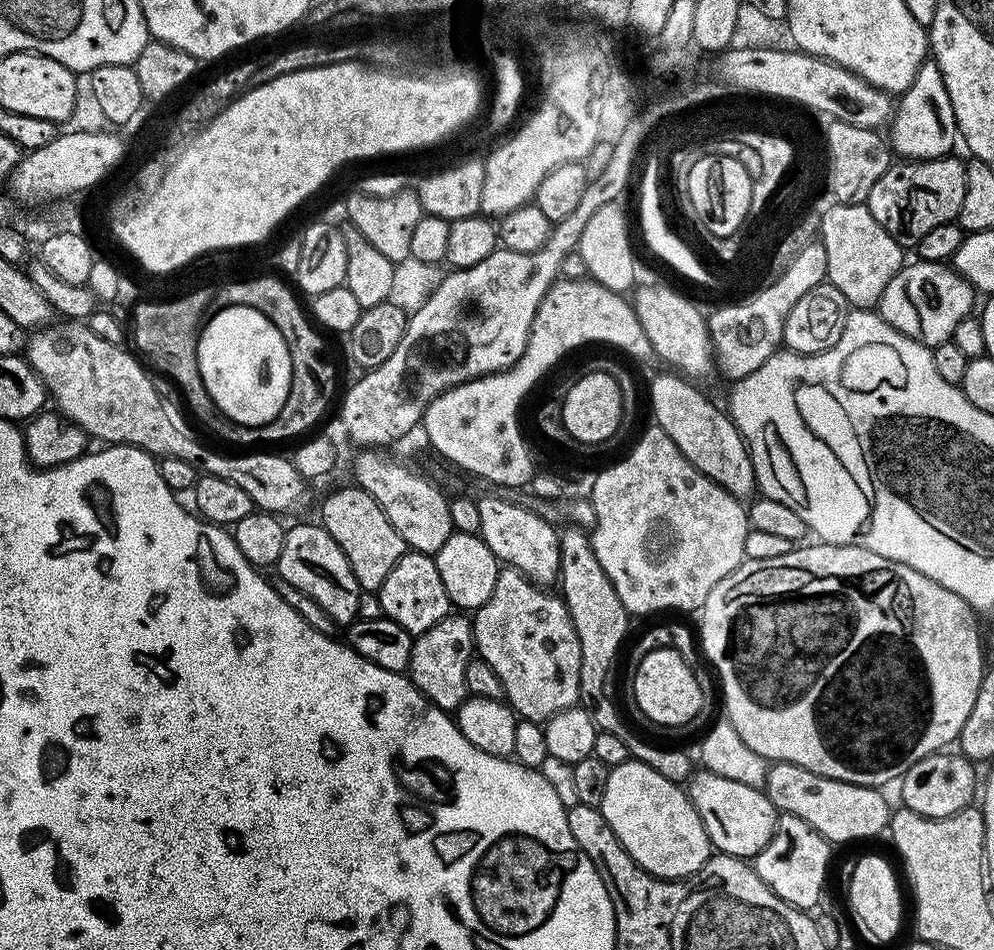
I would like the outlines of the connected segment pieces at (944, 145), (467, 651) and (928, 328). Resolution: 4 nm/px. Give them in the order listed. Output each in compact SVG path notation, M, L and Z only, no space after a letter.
M925 59L924 65L918 70L914 82L899 97L894 108L894 115L890 121L890 147L897 157L908 160L938 160L953 151L952 147L958 144L956 131L956 119L954 118L954 106L950 106L950 94L946 94L946 84L942 82L942 70L938 70L936 61Z
M455 614L445 616L443 620L430 626L430 630L419 633L413 639L406 673L412 685L431 704L447 713L459 708L461 702L469 695L466 686L466 666L474 658L471 619L464 614L456 615L460 616Z
M921 259L915 263L905 263L900 272L890 278L890 286L886 286L878 305L880 317L894 326L894 330L925 346L947 344L953 339L955 327L973 311L972 303L978 299L977 293L947 263Z

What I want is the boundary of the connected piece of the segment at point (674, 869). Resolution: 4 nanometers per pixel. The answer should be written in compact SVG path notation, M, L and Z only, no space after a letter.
M629 758L609 771L599 810L630 858L660 880L693 876L713 855L706 826L702 826L702 818L694 810L687 791L640 760Z

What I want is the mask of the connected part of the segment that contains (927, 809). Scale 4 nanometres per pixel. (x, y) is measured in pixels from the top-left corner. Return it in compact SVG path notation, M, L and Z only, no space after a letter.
M952 750L934 752L931 756L914 762L914 766L910 766L904 771L898 787L900 787L900 796L904 799L903 807L907 811L918 814L919 816L925 816L926 818L946 818L947 816L958 814L973 803L972 795L975 792L977 795L978 792L978 780L976 784L977 765L969 760L967 756L957 754L955 751L953 752Z

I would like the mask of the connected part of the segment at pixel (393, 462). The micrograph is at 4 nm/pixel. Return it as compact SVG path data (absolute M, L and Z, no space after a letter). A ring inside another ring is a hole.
M365 447L357 451L356 461L352 464L352 476L358 487L390 518L390 526L402 534L402 538L413 552L434 554L442 550L446 538L454 531L450 522L449 497L440 493L440 488L432 480L427 480L416 468L411 468L404 460L391 456L391 451L379 447Z

